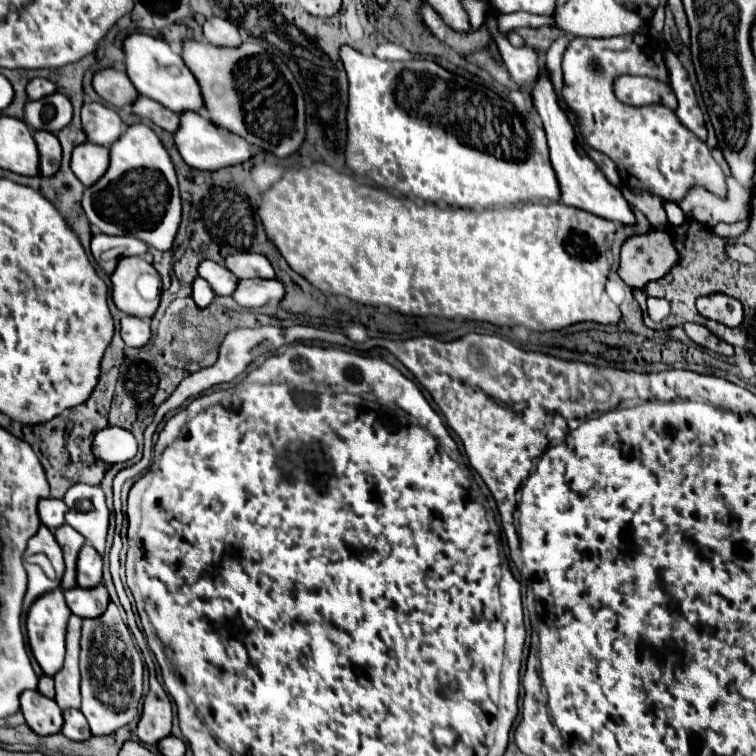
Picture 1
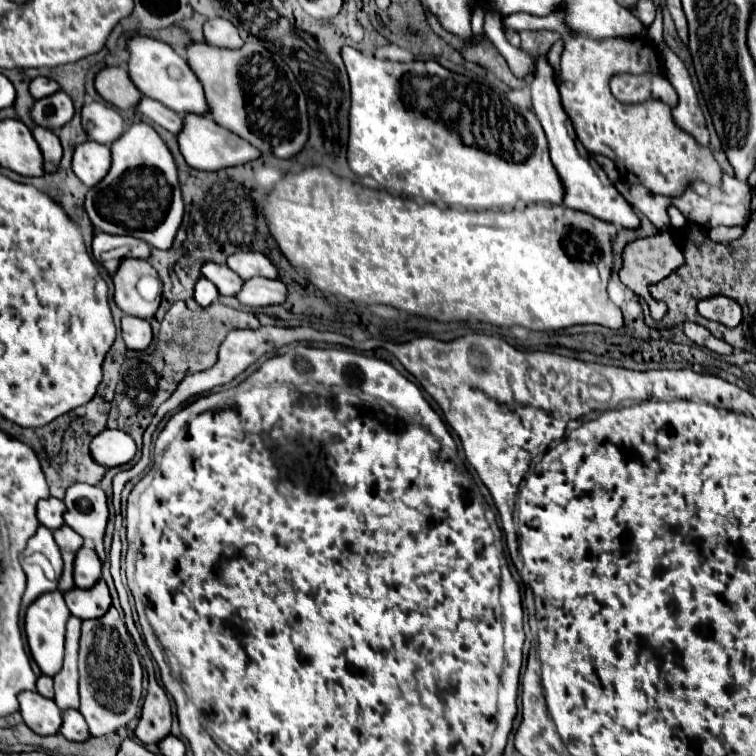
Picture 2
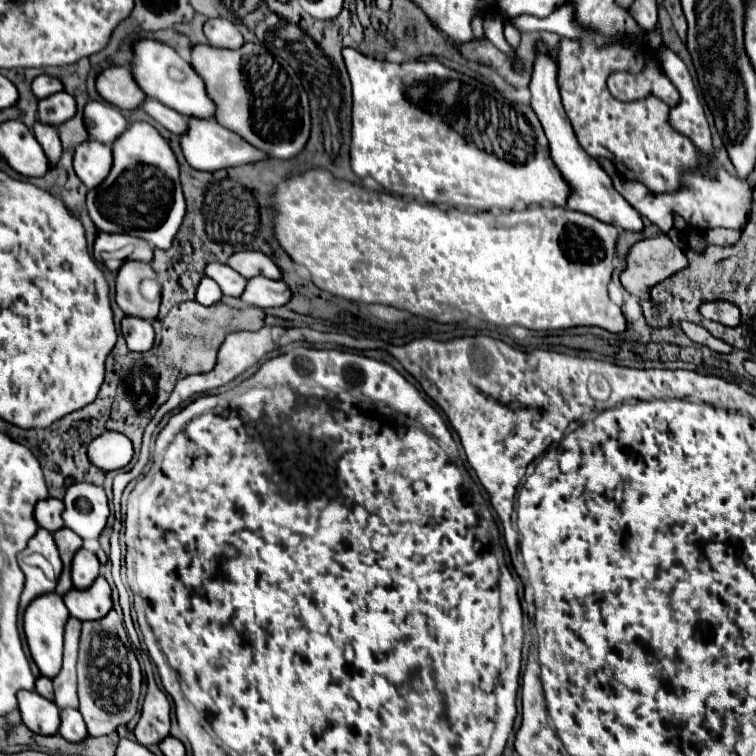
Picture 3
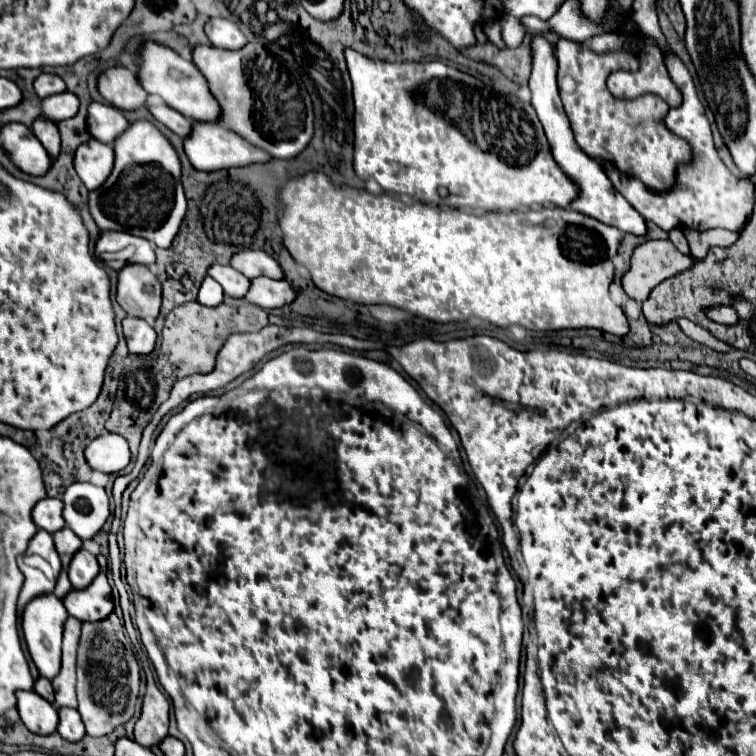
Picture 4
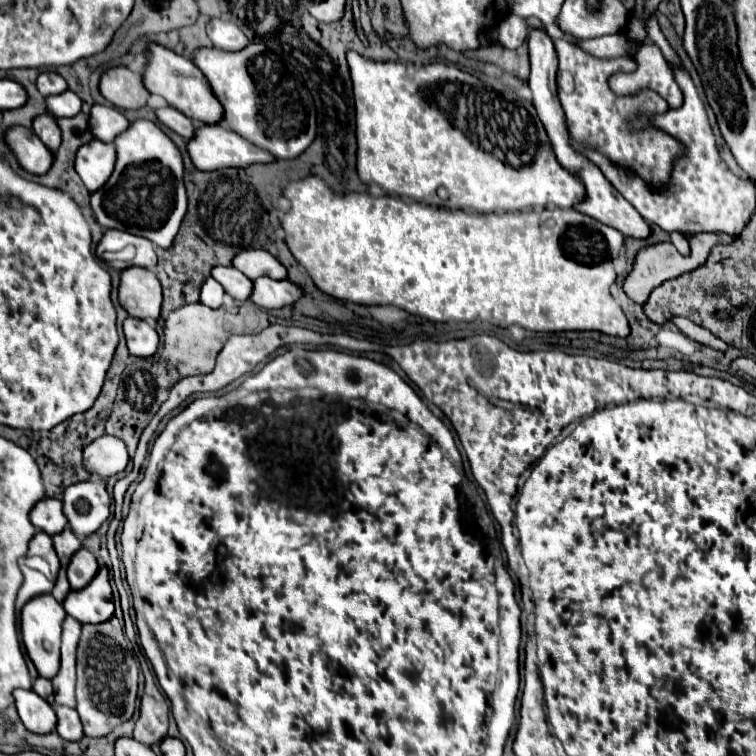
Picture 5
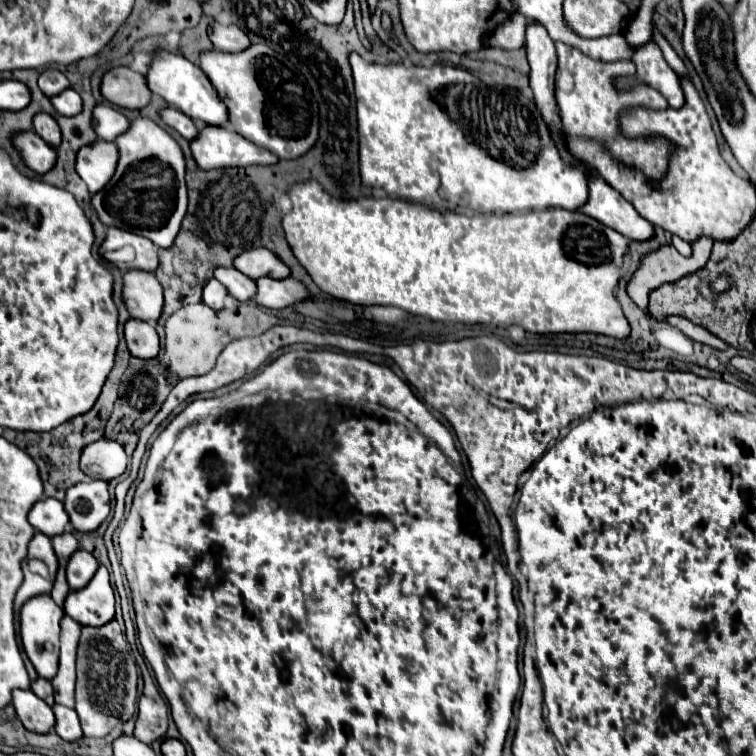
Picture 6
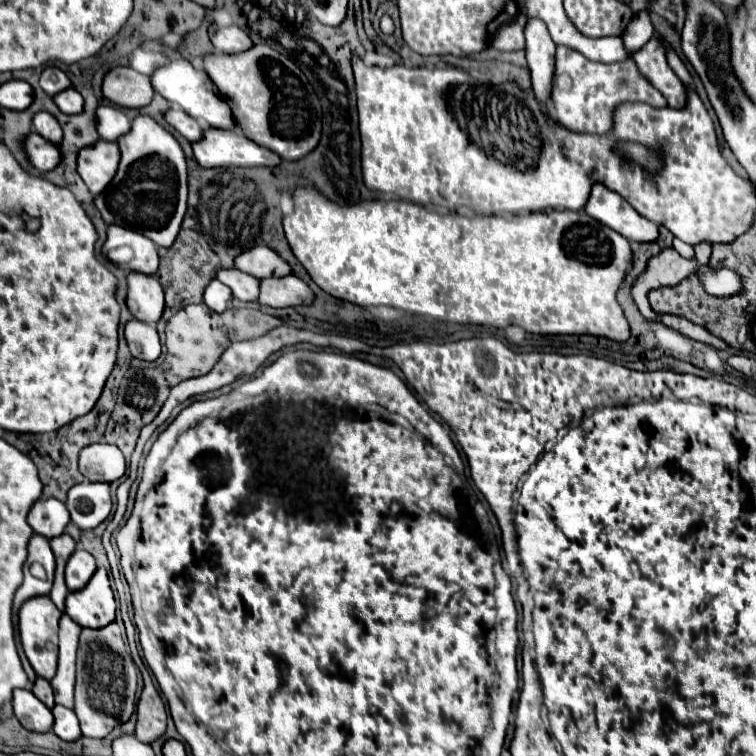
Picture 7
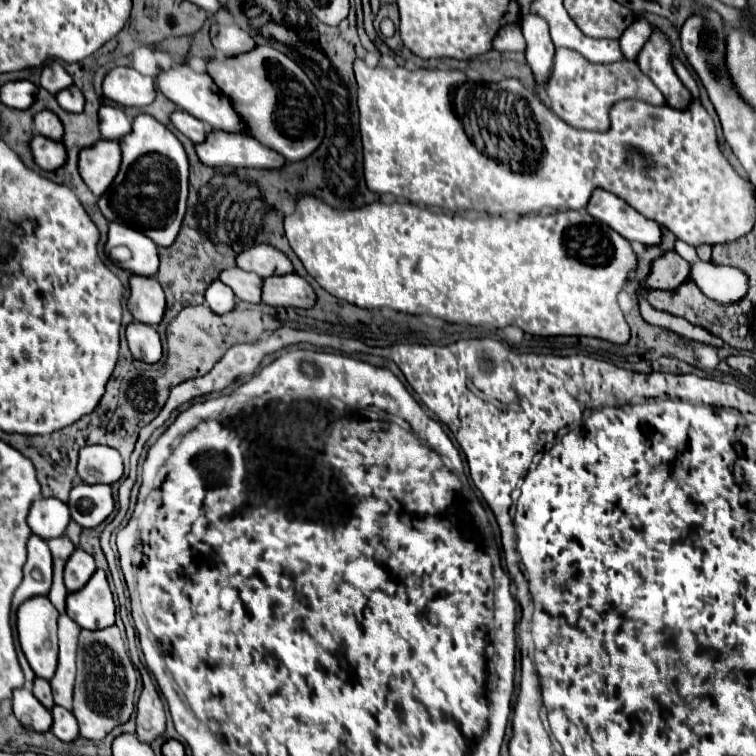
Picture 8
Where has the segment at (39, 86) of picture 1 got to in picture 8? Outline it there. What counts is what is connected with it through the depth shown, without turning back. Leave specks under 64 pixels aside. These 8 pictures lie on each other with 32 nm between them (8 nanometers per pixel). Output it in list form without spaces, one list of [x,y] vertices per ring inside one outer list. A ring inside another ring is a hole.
[[[50,64],[50,66],[46,66],[42,70],[40,86],[44,90],[48,90],[50,94],[56,94],[56,92],[72,86],[72,78],[70,78],[70,74],[60,64]]]

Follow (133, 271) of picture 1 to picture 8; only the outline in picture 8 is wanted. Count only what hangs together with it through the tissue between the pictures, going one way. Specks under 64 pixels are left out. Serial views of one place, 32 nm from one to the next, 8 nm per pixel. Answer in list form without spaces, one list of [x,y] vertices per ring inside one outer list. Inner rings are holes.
[[[132,274],[130,276],[130,298],[128,310],[132,312],[134,320],[144,324],[158,324],[164,314],[164,290],[160,288],[158,280]]]

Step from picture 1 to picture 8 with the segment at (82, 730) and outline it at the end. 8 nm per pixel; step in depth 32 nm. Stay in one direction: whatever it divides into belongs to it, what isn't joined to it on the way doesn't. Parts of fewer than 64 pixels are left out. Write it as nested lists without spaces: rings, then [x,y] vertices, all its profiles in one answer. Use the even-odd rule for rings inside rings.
[[[54,706],[52,708],[52,716],[54,716],[54,722],[52,722],[50,730],[54,732],[54,736],[58,736],[64,742],[72,742],[72,740],[76,740],[80,736],[78,724],[76,724],[74,714],[70,710]]]

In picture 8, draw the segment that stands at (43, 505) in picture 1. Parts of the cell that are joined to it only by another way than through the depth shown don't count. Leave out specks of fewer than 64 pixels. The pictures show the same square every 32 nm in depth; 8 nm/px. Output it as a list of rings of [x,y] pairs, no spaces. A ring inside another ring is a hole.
[[[38,498],[28,514],[28,526],[44,540],[58,538],[64,534],[70,522],[68,506],[56,498]]]

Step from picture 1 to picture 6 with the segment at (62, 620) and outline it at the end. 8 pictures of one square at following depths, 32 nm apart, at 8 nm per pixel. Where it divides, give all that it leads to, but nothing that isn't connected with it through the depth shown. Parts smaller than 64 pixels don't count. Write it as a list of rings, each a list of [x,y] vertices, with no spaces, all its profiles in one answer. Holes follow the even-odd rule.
[[[48,596],[30,598],[20,610],[20,636],[26,656],[34,664],[38,676],[54,678],[58,672],[58,656],[60,656],[60,620],[64,618],[64,610]]]

